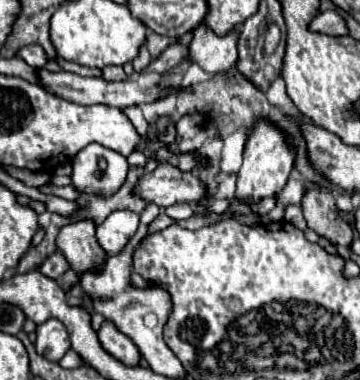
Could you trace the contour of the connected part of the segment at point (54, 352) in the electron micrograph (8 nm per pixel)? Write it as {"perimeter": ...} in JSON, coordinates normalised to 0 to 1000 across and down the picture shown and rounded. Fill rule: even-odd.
{"perimeter":[[[139,839],[100,866],[100,924],[133,950],[167,950],[194,918],[194,887],[183,861],[161,839]]]}

